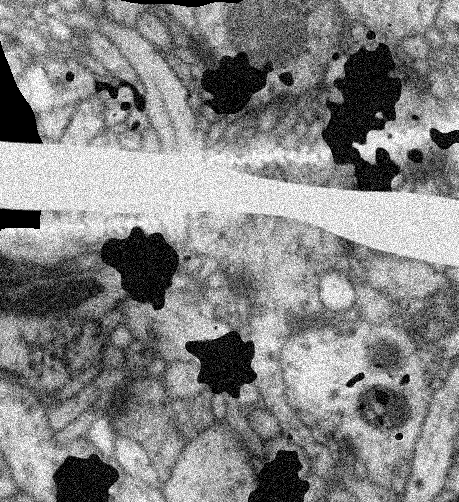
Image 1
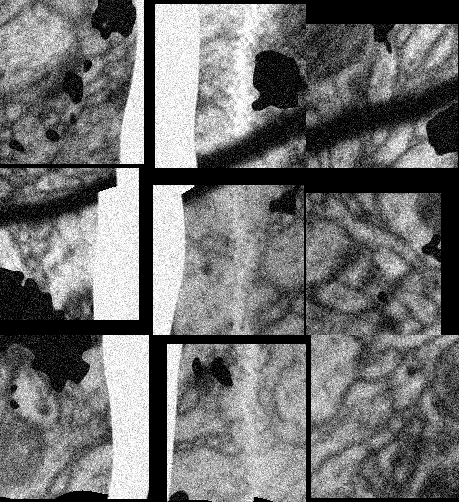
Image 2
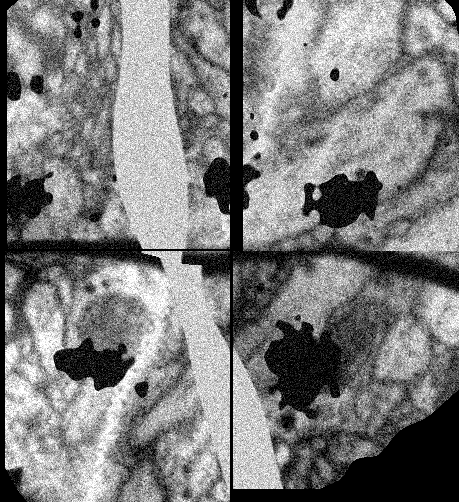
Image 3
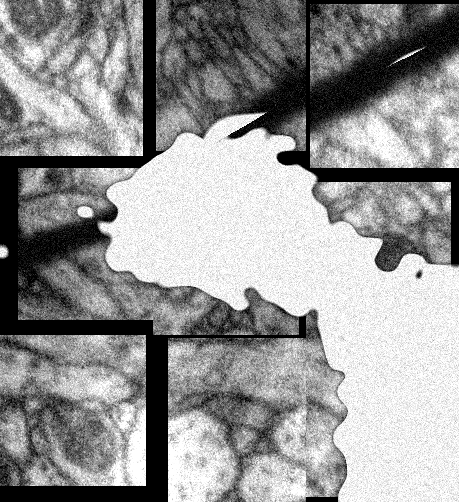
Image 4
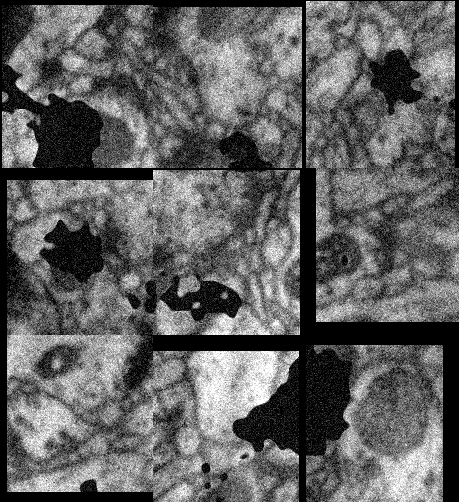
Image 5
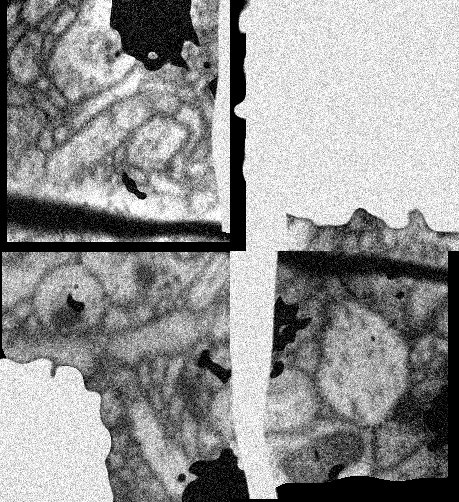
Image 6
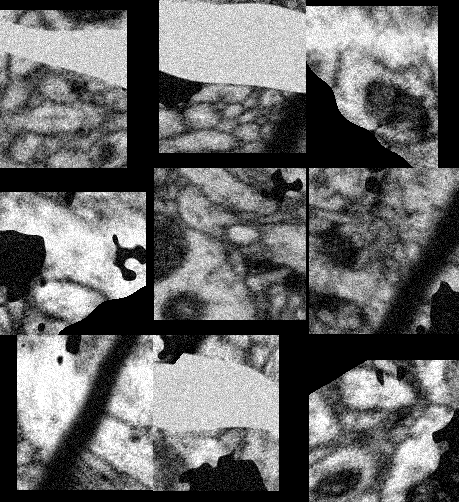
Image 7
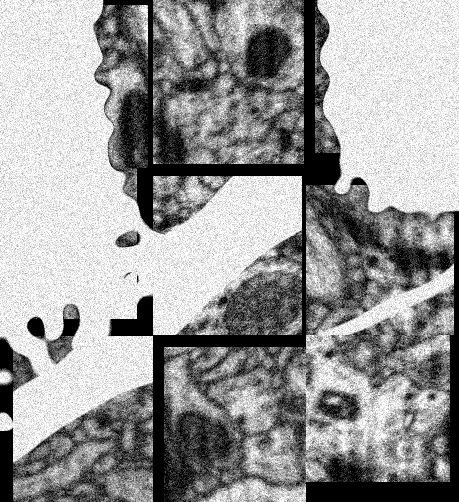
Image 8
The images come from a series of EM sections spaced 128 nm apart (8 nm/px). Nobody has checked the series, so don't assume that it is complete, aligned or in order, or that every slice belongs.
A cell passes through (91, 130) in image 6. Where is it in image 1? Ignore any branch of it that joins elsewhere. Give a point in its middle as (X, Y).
(411, 280)

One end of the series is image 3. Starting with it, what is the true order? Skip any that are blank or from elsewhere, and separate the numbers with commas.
3, 4, 6, 7, 1, 2, 8, 5

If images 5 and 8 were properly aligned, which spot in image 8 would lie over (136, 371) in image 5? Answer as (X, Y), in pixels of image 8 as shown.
(327, 459)

